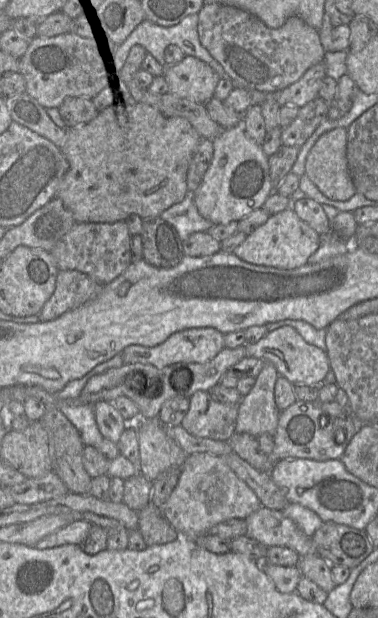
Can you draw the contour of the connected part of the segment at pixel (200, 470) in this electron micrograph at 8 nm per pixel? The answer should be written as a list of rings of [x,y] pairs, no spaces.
[[[198,452],[187,457],[178,484],[160,507],[180,538],[196,539],[207,535],[219,523],[246,519],[262,507],[255,492],[242,481],[221,456]]]

